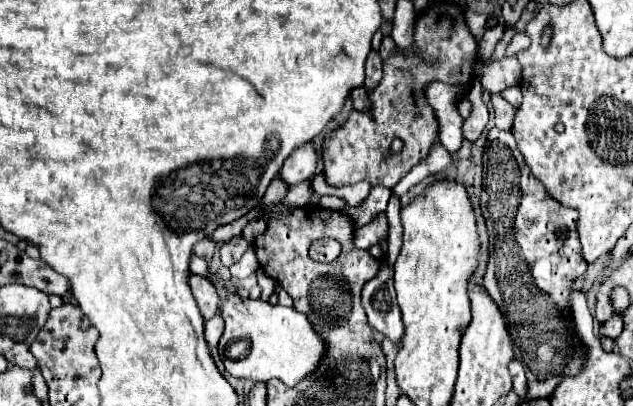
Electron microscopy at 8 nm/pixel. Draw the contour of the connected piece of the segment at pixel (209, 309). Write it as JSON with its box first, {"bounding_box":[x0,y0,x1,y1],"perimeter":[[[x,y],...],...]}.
{"bounding_box":[191,276,217,320],"perimeter":[[[191,276],[191,288],[205,320],[217,314],[217,288],[203,276]]]}

